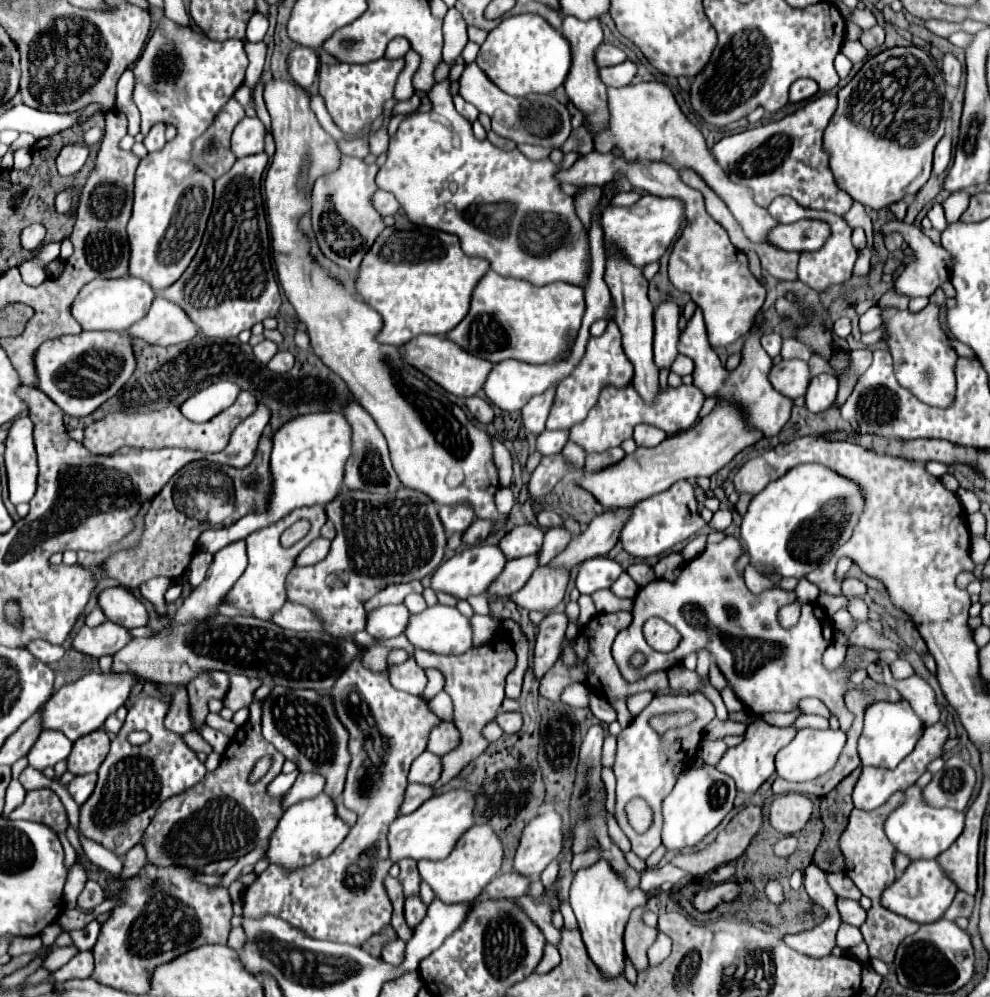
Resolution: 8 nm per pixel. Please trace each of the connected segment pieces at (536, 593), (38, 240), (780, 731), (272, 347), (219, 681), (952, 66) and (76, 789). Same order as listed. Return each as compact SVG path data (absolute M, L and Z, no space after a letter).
M542 566L532 574L526 586L508 596L508 600L518 604L520 608L538 610L548 616L564 600L566 586L568 578L564 578L564 570L548 570Z
M30 224L20 234L20 244L28 252L36 252L44 242L44 228L40 224Z
M756 718L748 726L744 742L734 748L728 748L726 754L722 756L722 760L716 764L716 768L734 778L738 792L754 794L774 774L774 756L780 748L784 748L794 738L794 734L796 734L796 730L792 726L776 728L776 726L770 726L768 722L764 722L762 718Z
M264 340L264 342L256 344L252 350L254 350L254 356L256 356L262 364L266 364L266 362L278 352L278 346L276 346L274 342L270 342L270 340Z
M202 674L188 686L188 698L190 698L190 714L194 728L202 726L208 714L208 700L210 698L222 698L228 690L228 674Z
M944 54L944 80L956 88L960 76L962 76L962 64L956 60L954 54Z
M96 772L84 774L84 776L76 776L66 788L68 788L70 796L76 800L76 804L80 806L80 804L84 804L88 800L88 796L94 790L94 786L96 786Z

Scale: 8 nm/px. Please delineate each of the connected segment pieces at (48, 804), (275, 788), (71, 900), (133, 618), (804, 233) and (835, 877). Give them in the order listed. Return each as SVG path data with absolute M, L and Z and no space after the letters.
M30 790L26 792L26 800L8 816L8 820L34 820L42 822L54 832L64 832L68 826L66 810L60 798L52 790Z
M292 772L292 774L278 774L278 778L274 778L274 782L268 784L268 796L270 796L270 798L276 798L276 800L282 798L282 796L290 790L290 786L294 784L296 776L298 776L298 772Z
M74 862L74 866L68 872L68 880L66 880L66 888L64 888L66 908L76 908L76 898L78 898L80 890L84 890L86 882L88 882L86 870L78 862Z
M122 586L106 588L104 592L100 592L98 602L108 620L112 620L128 630L148 624L148 610L146 610L144 602Z
M800 220L794 224L776 224L768 232L768 242L776 248L802 254L802 252L818 250L826 242L828 234L830 230L826 222Z
M840 872L840 874L828 874L828 884L840 898L850 898L850 900L860 900L860 890L850 882L850 878Z

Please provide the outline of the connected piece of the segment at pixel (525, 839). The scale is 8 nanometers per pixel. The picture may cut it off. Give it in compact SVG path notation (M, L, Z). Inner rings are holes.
M546 812L528 822L514 858L514 870L538 878L564 850L564 828L558 812Z

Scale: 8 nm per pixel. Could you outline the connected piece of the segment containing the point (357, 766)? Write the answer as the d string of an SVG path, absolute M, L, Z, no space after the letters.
M360 658L352 662L352 666L348 666L348 670L336 680L336 686L330 690L330 694L332 698L336 698L336 712L340 714L340 720L350 732L348 748L352 754L352 762L348 768L342 800L346 808L356 810L358 822L350 830L348 838L328 858L318 858L312 866L302 866L298 870L284 870L282 866L270 864L250 886L246 886L242 908L246 918L264 918L270 914L290 922L294 928L302 930L310 938L362 946L374 934L378 934L390 924L392 902L388 898L388 892L384 890L384 878L388 876L388 870L392 868L394 862L388 858L386 834L388 826L398 816L398 808L408 784L406 776L410 764L416 756L420 756L426 750L428 734L432 726L436 726L438 718L428 710L426 702L420 700L418 696L392 688L392 684L386 678L386 672L374 674L366 670L360 664Z

